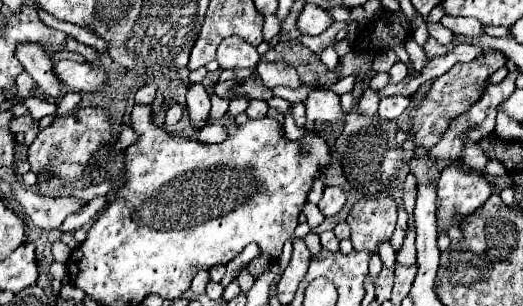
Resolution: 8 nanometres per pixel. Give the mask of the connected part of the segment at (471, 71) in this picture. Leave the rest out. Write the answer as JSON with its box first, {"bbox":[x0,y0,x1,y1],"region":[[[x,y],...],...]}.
{"bbox":[409,51,507,149],"region":[[[487,51],[483,55],[479,55],[477,59],[473,59],[471,63],[457,63],[453,65],[445,75],[437,77],[435,83],[431,85],[429,93],[425,95],[425,99],[421,99],[421,103],[409,111],[411,115],[411,137],[415,143],[423,145],[425,149],[431,149],[433,145],[439,143],[441,135],[447,131],[449,123],[461,115],[461,111],[467,111],[473,103],[477,103],[477,99],[483,95],[485,87],[487,87],[487,79],[501,69],[507,63],[507,57],[499,51]]]}

